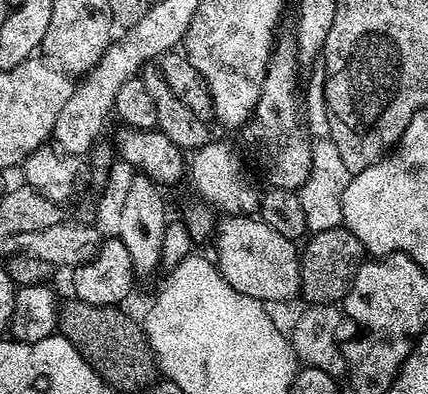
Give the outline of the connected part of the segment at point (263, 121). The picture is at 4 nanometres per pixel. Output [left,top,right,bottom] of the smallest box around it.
[245,37,313,191]

